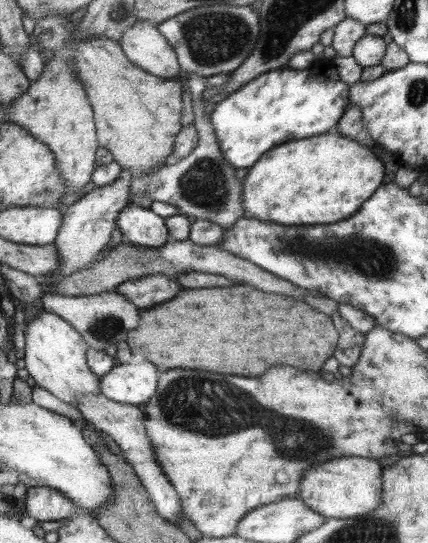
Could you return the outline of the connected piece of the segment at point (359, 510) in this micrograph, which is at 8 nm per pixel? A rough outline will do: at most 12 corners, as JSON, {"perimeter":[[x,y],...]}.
{"perimeter":[[332,458],[297,497],[330,519],[383,505],[382,462]]}

